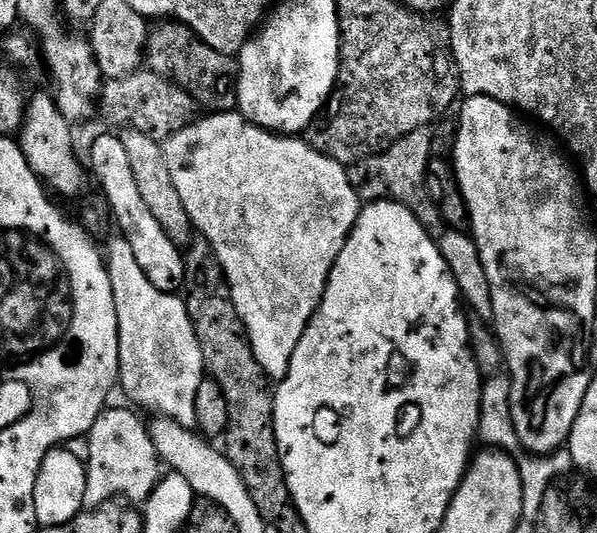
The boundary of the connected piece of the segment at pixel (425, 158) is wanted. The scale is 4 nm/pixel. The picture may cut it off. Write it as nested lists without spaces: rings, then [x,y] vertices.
[[[430,128],[405,134],[402,139],[396,144],[392,144],[384,152],[360,160],[355,166],[349,167],[348,173],[352,188],[363,203],[394,201],[396,204],[408,208],[412,212],[412,216],[416,216],[416,220],[420,220],[420,224],[428,232],[430,238],[439,240],[445,236],[447,227],[443,223],[432,196],[428,196],[428,184],[426,183],[426,173],[432,157],[430,149],[433,135],[434,131]]]

